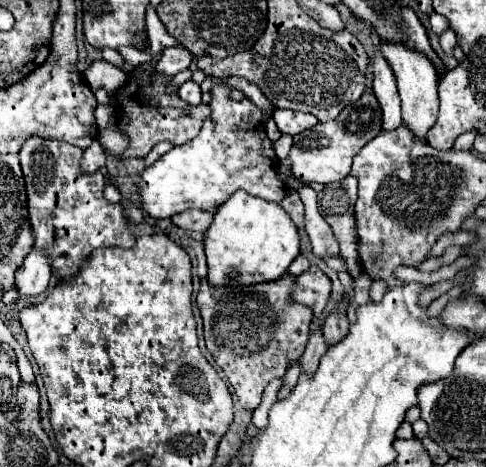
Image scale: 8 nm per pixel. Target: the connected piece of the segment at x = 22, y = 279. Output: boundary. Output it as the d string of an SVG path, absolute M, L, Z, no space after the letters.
M30 251L30 255L24 259L24 265L16 271L16 289L20 293L20 299L24 297L36 297L46 291L52 277L50 269L50 257L44 251Z

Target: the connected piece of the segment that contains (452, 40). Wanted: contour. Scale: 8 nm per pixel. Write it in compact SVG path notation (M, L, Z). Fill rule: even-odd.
M446 29L444 33L440 33L440 45L446 53L452 53L452 49L456 45L456 33L452 29Z

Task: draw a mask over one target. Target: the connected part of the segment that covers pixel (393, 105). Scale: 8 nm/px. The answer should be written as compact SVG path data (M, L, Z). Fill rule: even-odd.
M376 51L374 55L374 95L382 107L384 113L384 123L382 131L392 131L402 125L402 115L400 115L400 99L396 91L396 79L392 75L392 69L388 67L386 59Z

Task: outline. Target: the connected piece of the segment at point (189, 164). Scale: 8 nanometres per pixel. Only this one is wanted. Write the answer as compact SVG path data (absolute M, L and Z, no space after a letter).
M216 85L212 89L212 95L214 95L214 99L210 103L212 113L204 121L198 137L184 143L182 147L170 149L154 165L144 169L142 181L140 181L140 195L142 195L144 211L148 211L152 217L166 219L166 217L172 217L172 215L188 211L188 209L210 211L210 209L218 207L220 203L224 203L236 189L244 189L250 195L264 197L266 201L274 201L274 203L280 203L284 199L288 189L280 181L278 171L276 171L278 157L274 153L274 143L266 137L266 121L270 119L270 111L258 109L248 97L244 97L242 101L232 101L228 97L228 93L230 93L228 87Z

